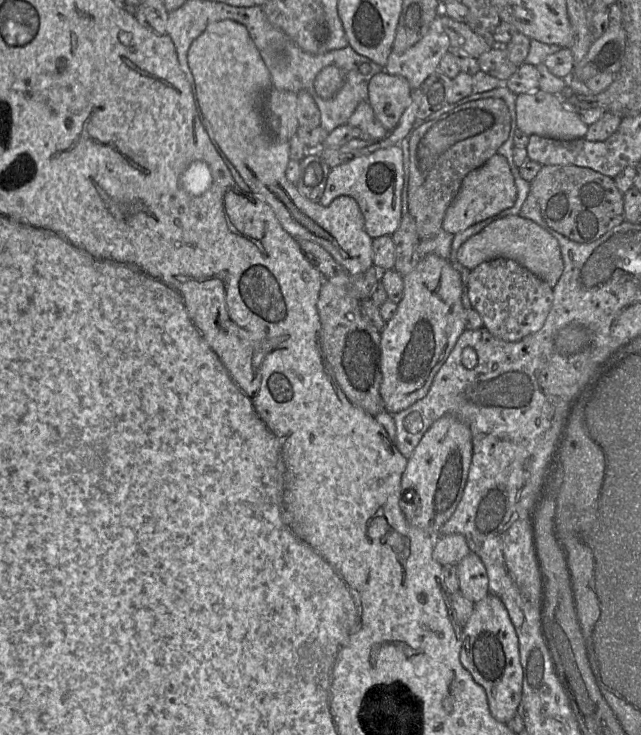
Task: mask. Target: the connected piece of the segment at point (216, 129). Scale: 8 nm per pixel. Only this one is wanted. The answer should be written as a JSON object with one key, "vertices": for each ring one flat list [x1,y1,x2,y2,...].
{"vertices":[[221,20,209,24,204,32,198,36,190,45,188,51,188,65,194,77,195,85,193,96,197,106,198,115,200,117,201,123,206,130,212,144,216,150,220,153,221,156,225,155,226,158,231,162,235,167,238,173,241,175,246,184,250,187,251,193,260,197,265,201,275,213,278,221,282,225,283,229,289,233,296,240,309,240,315,242,323,247,335,261,340,264,349,275,357,275,365,272,367,269,373,266,373,253,372,253,372,238,367,234,364,227,364,217,359,208,358,203,351,196,341,195,335,198,330,205,323,206,319,202,313,202,303,196,297,189,296,185,289,182,285,176,285,171,287,165,290,161,289,150,290,145,289,141,279,142,277,141,268,131,264,122,263,117,261,116,261,98,264,93,272,87,271,74,263,61,259,50,257,49,255,43,251,39,247,28,234,20]]}

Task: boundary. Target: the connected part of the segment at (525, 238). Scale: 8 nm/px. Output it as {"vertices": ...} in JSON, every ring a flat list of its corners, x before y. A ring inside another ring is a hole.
{"vertices":[[511,215,491,222,463,243,457,255,458,262,468,270,496,258,516,261,544,280,552,289,563,273,563,260,557,240,538,224,520,215]]}

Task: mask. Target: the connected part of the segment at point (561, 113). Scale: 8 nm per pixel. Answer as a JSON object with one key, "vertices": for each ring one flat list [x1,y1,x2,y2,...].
{"vertices":[[541,89,529,93,518,94,516,99,517,128,526,135,539,135,558,140,575,140,584,138,588,131,580,114,570,110,563,103,560,93,548,93]]}

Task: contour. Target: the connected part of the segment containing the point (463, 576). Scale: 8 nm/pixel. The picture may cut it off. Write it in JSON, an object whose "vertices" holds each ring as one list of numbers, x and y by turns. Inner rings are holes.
{"vertices":[[470,552,457,564,459,591,473,603,489,595,488,575,478,555]]}

